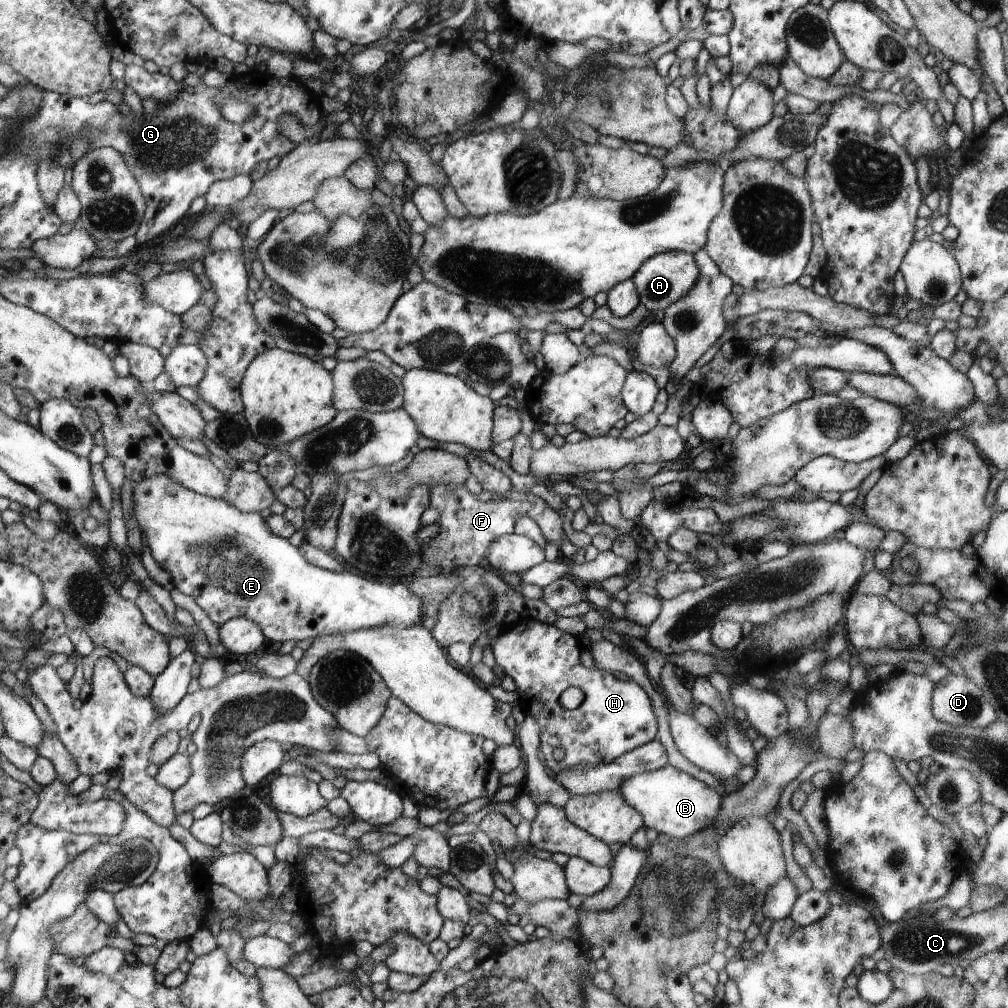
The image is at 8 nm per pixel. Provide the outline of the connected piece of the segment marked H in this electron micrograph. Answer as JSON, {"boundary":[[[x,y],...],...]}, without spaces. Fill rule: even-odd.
{"boundary":[[[519,618],[508,625],[504,632],[500,632],[491,646],[495,664],[498,664],[517,686],[518,704],[524,710],[524,714],[531,714],[538,721],[539,754],[545,766],[554,776],[581,765],[594,768],[601,764],[608,764],[618,759],[619,756],[626,755],[628,751],[658,738],[656,716],[652,711],[646,691],[631,678],[617,680],[611,672],[582,666],[580,653],[585,648],[580,643],[580,637],[572,636],[571,633],[559,629],[555,624],[547,625],[534,619]],[[570,686],[580,688],[585,694],[585,699],[578,708],[573,710],[566,709],[560,703],[560,694]],[[556,748],[564,750],[564,758],[559,762],[552,757],[552,752]]]}

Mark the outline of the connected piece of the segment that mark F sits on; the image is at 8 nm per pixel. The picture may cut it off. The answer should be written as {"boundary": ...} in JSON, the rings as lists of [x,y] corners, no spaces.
{"boundary":[[[436,485],[432,487],[432,506],[436,507],[441,512],[441,518],[438,522],[441,526],[441,532],[433,539],[426,542],[427,546],[423,547],[423,555],[425,556],[424,564],[425,568],[428,565],[439,568],[440,573],[448,575],[453,572],[456,567],[462,567],[463,565],[479,565],[480,560],[485,558],[489,551],[489,544],[495,541],[495,538],[512,533],[515,530],[514,524],[517,523],[521,516],[527,516],[532,518],[540,527],[542,535],[550,542],[554,544],[560,550],[562,544],[562,536],[564,536],[564,529],[562,529],[562,519],[558,515],[558,511],[548,505],[548,503],[541,497],[530,493],[528,499],[524,501],[516,500],[500,500],[500,501],[478,501],[472,493],[466,489],[464,485],[460,487],[451,487],[446,485]]]}

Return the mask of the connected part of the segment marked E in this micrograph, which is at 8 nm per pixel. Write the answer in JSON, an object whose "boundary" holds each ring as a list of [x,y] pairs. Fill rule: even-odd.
{"boundary":[[[166,475],[141,480],[133,491],[133,502],[133,515],[139,522],[142,540],[144,537],[148,540],[154,560],[170,572],[176,589],[192,596],[214,624],[246,617],[259,624],[270,642],[282,643],[320,635],[348,635],[360,629],[422,625],[421,602],[408,582],[380,584],[349,571],[329,571],[314,566],[305,560],[298,547],[276,536],[260,513],[245,513],[224,499],[192,492]]]}

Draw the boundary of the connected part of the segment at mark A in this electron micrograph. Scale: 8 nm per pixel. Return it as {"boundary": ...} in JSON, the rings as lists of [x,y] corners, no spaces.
{"boundary":[[[665,252],[651,256],[631,279],[636,285],[640,302],[647,310],[662,312],[689,294],[691,288],[700,280],[700,268],[692,253]]]}

